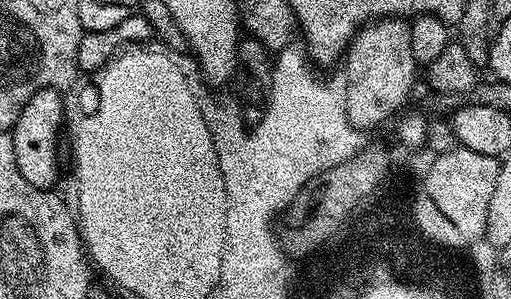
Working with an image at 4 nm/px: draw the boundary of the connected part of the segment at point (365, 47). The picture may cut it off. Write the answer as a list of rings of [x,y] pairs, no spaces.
[[[403,17],[376,19],[359,28],[345,52],[347,113],[352,125],[363,133],[369,132],[370,127],[381,126],[395,114],[398,116],[415,87],[417,64],[411,49],[410,28],[410,22]]]

